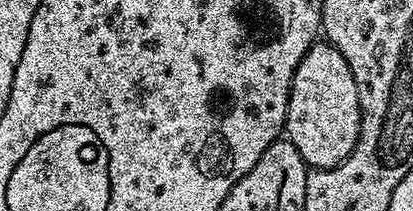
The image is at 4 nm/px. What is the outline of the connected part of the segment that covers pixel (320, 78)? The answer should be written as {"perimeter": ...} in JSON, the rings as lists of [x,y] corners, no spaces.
{"perimeter":[[[315,43],[300,59],[292,78],[285,136],[300,151],[310,169],[331,169],[339,165],[356,147],[360,135],[360,99],[356,95],[356,79],[340,55],[329,43]]]}

